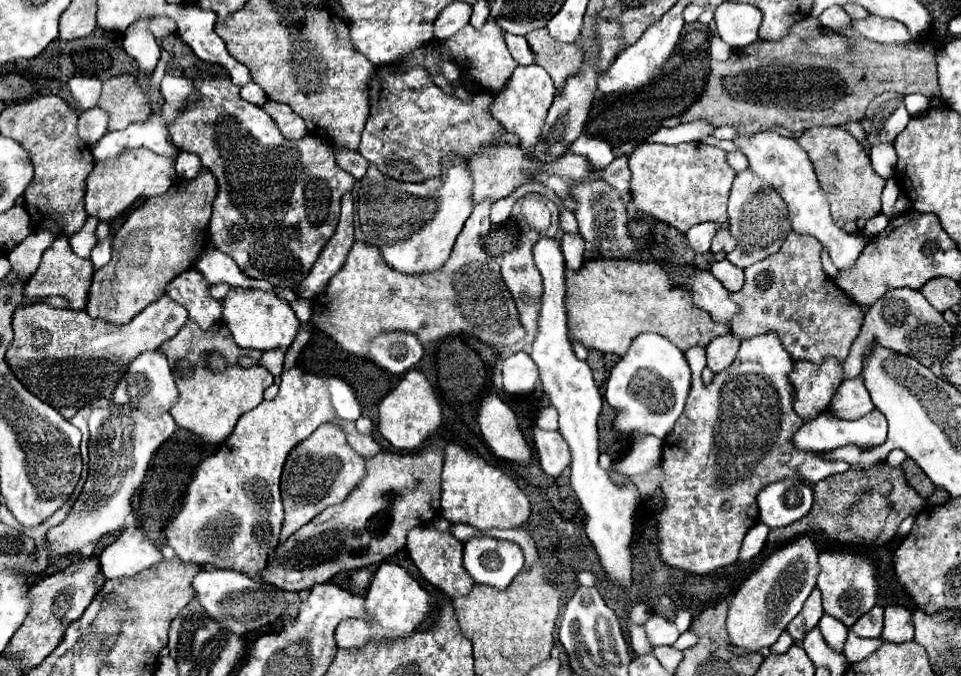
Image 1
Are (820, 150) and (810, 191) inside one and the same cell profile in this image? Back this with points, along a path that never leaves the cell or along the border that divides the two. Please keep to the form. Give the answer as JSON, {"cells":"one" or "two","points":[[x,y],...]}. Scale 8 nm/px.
{"cells":"two","points":[[798,140],[800,147],[809,155],[814,171],[817,173],[820,187],[825,191],[833,222],[837,225],[837,228],[846,233]]}

